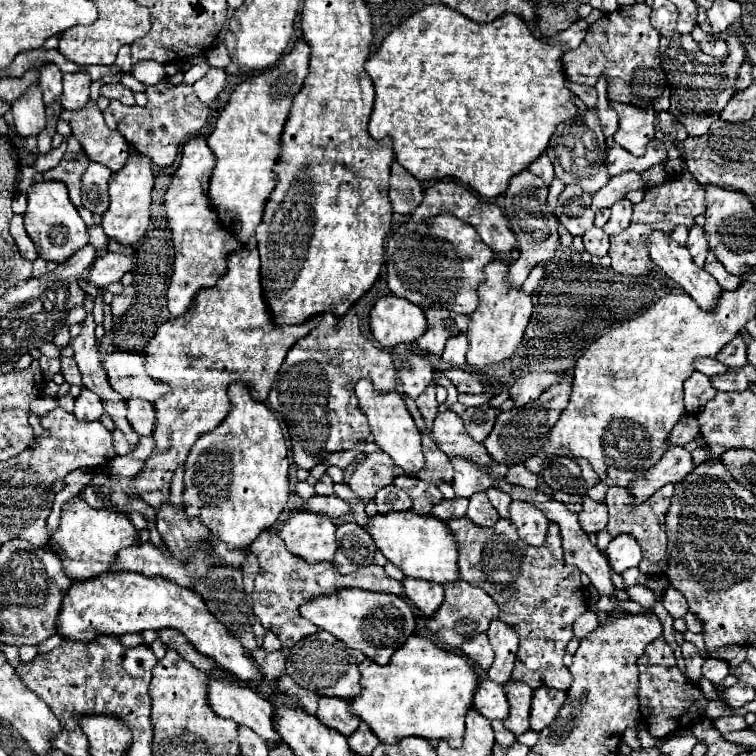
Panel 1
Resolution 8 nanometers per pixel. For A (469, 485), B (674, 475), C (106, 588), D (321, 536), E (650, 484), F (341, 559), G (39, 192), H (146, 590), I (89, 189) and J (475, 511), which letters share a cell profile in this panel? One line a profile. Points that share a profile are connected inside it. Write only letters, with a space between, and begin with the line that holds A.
A
B E
C H
D
F
G
I
J

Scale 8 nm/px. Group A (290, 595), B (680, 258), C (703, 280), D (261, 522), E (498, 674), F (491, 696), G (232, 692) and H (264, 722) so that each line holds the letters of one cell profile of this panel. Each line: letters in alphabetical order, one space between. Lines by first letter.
A
B C
D
E
F
G H

